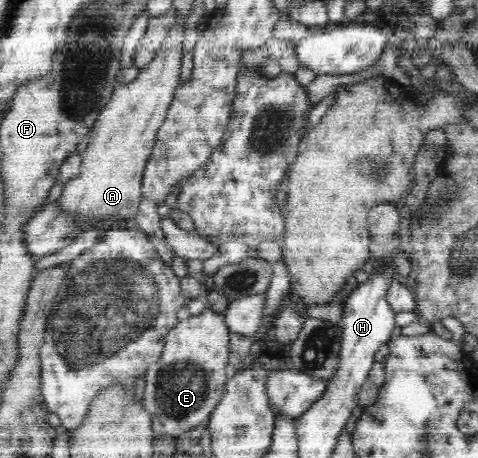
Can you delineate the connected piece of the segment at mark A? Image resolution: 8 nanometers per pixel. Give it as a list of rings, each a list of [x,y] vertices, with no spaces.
[[[173,22],[161,47],[150,62],[140,69],[139,76],[130,84],[119,84],[114,90],[104,110],[101,110],[96,125],[90,130],[87,150],[81,155],[79,176],[64,184],[56,200],[63,215],[73,215],[81,221],[133,221],[133,216],[140,209],[145,165],[179,86],[183,34],[185,24]]]

